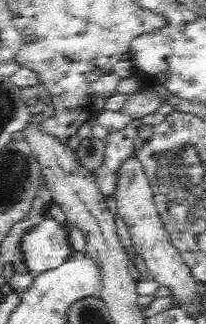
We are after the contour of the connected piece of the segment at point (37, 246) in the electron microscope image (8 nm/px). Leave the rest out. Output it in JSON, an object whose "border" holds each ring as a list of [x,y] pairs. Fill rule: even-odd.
{"border":[[[45,214],[42,221],[23,235],[21,250],[25,254],[29,271],[39,276],[67,263],[74,252],[69,244],[68,230],[69,225],[59,225],[55,219]]]}

